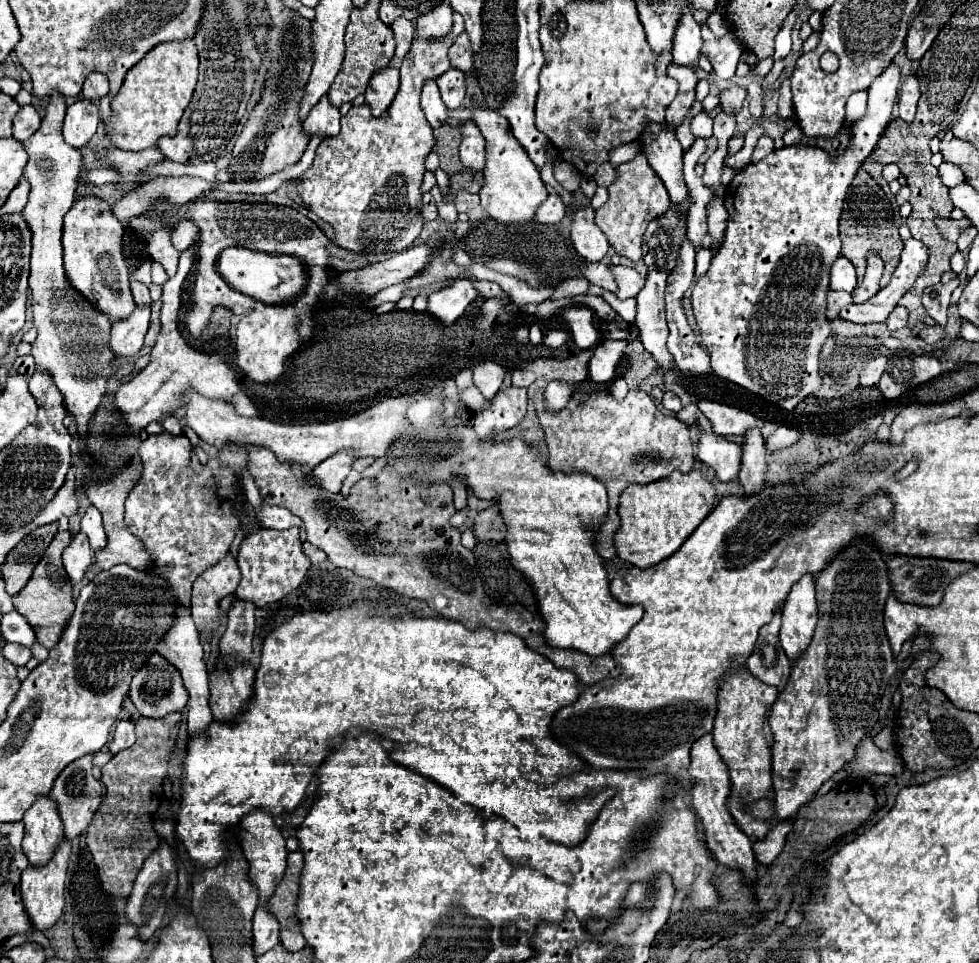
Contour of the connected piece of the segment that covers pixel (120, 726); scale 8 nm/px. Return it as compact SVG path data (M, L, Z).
M121 719L117 721L115 733L113 733L113 741L109 745L109 751L113 755L117 755L123 749L129 749L135 743L135 731L133 731L133 723L129 719Z

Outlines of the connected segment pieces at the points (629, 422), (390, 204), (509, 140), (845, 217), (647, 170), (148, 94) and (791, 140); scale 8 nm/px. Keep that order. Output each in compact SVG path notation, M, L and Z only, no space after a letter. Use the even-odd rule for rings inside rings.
M535 391L533 405L537 419L545 431L549 447L549 465L555 469L579 469L595 475L609 493L609 517L597 531L597 549L603 559L615 557L615 531L621 521L617 515L619 495L627 485L653 483L669 477L675 469L689 473L695 463L689 429L671 415L657 411L651 395L645 391L629 391L623 401L617 401L607 391L573 393L569 403L553 413L547 411L545 391Z
M459 13L453 15L451 33L441 37L439 41L427 41L421 37L413 39L411 51L403 59L401 65L401 83L395 101L389 105L383 117L375 117L367 103L359 107L351 107L345 117L341 117L341 131L335 137L327 137L315 151L313 165L297 179L297 193L305 207L313 211L319 219L327 221L335 229L335 245L355 253L387 253L387 251L403 251L409 249L423 229L421 217L421 181L425 173L425 159L433 151L433 129L427 125L427 119L421 111L419 97L425 81L437 79L447 69L449 63L449 47L451 41L463 31L463 17Z
M479 101L471 103L473 119L487 139L487 165L483 171L483 187L479 191L481 207L499 223L527 223L535 217L537 207L547 197L545 183L525 149L515 141L507 119L491 109L483 109Z
M859 169L853 183L849 185L845 205L843 205L843 213L841 213L841 221L839 221L839 233L841 233L841 241L843 241L841 255L847 257L855 265L859 281L865 273L865 255L869 251L877 251L881 255L881 259L885 263L885 273L881 277L881 287L885 287L889 283L897 263L899 263L903 241L897 233L895 223L893 223L893 209L891 209L889 199L885 197L885 193L877 185L877 181L865 169Z
M639 153L633 161L623 163L617 167L619 177L617 181L609 187L609 201L597 209L595 221L597 227L605 233L609 245L615 249L615 253L631 259L631 261L641 261L643 251L641 251L641 237L655 217L661 217L669 209L669 197L663 181L659 181L659 175L649 167L647 157Z
M193 39L165 41L129 69L119 93L111 99L111 117L103 121L103 131L111 143L123 151L143 151L163 135L175 135L179 119L187 109L197 85L197 47Z
M793 125L791 129L787 129L787 133L783 135L785 145L797 145L797 143L807 143L811 137L807 137L797 125Z

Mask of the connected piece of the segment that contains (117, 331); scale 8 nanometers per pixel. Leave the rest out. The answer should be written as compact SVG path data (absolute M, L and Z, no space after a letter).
M137 305L129 319L119 321L111 327L109 347L117 359L127 359L141 351L149 327L149 315L151 315L151 307Z

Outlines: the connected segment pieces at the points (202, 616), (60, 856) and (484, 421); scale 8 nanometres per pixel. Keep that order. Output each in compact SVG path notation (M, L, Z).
M233 555L223 557L223 561L211 565L203 571L203 575L199 575L199 579L193 585L191 615L201 633L207 631L209 635L213 635L217 631L217 625L221 621L219 601L225 595L233 595L239 581L241 571Z
M63 839L63 845L59 845L59 849L55 851L53 859L45 867L29 865L21 875L21 883L19 883L21 901L25 905L25 913L27 913L29 921L31 921L31 925L37 931L51 929L59 921L59 917L63 913L63 885L65 885L65 873L67 873L69 855L71 855L71 845L69 845L67 839Z
M525 387L501 389L483 411L475 413L473 429L479 437L487 437L491 433L499 433L519 425L525 413L527 413L527 389Z

